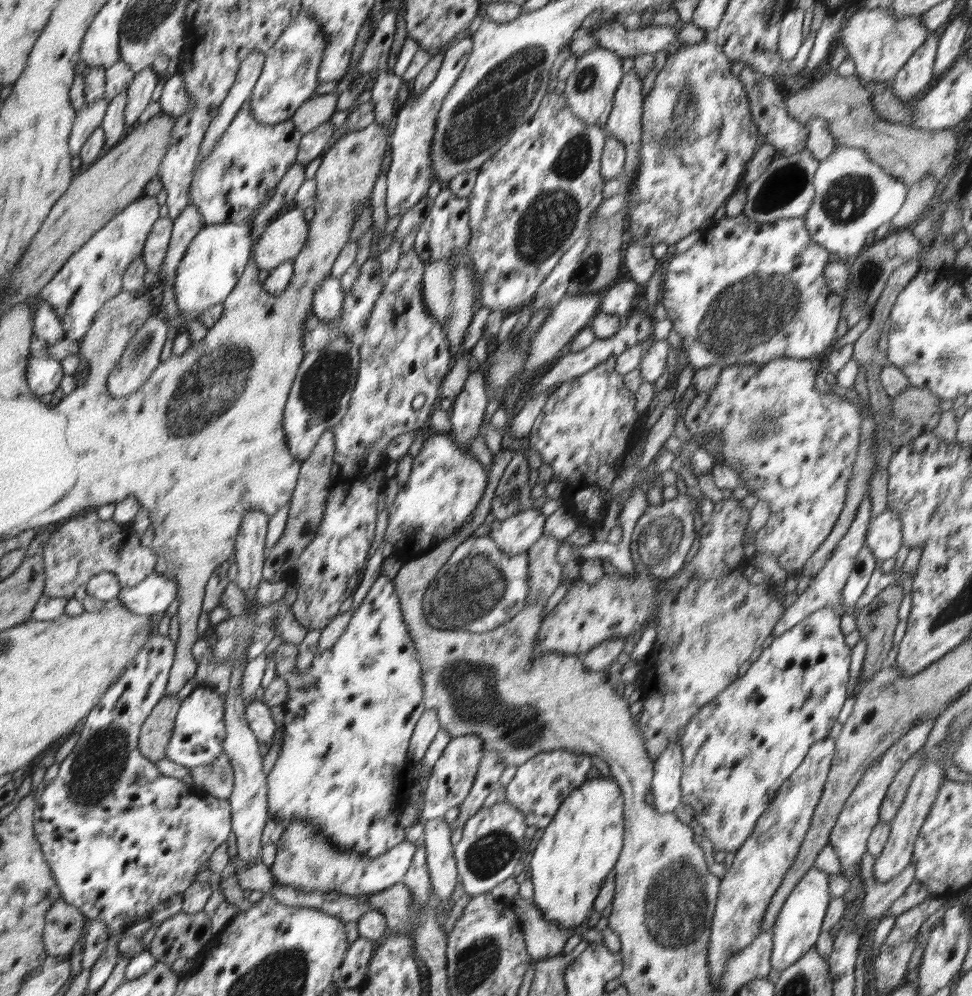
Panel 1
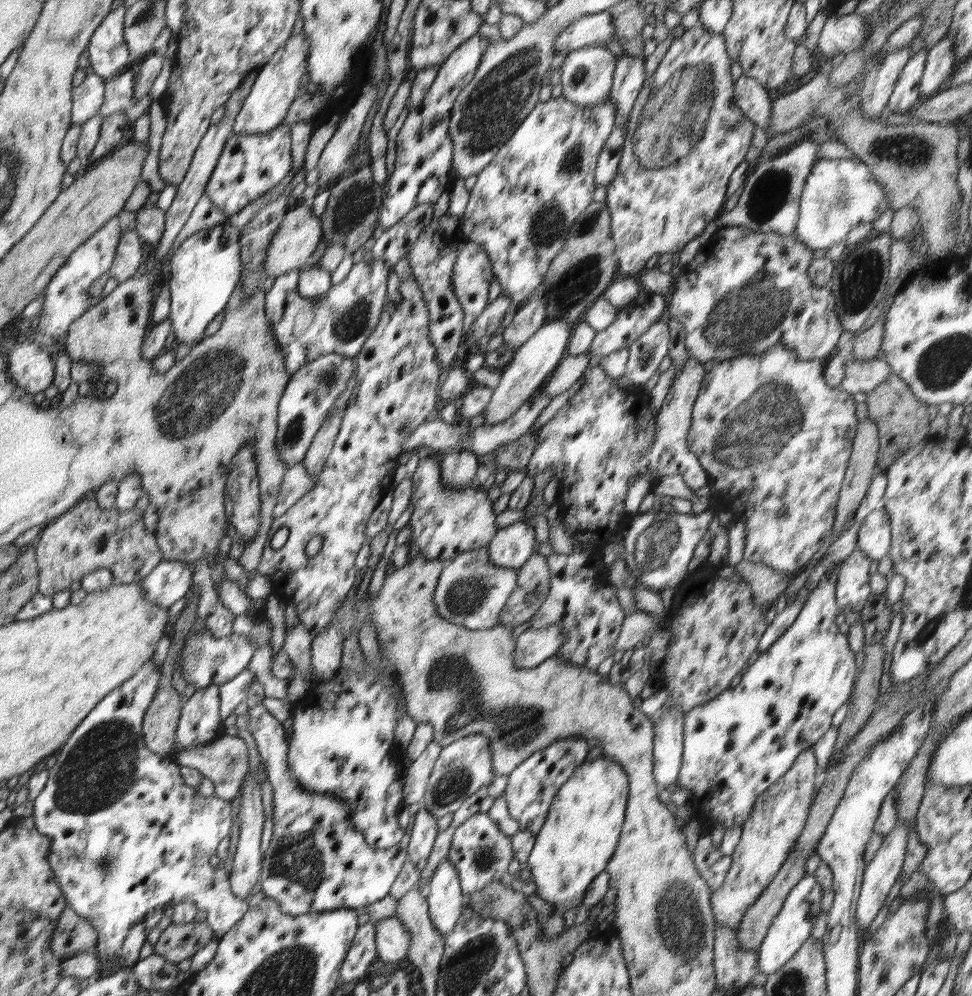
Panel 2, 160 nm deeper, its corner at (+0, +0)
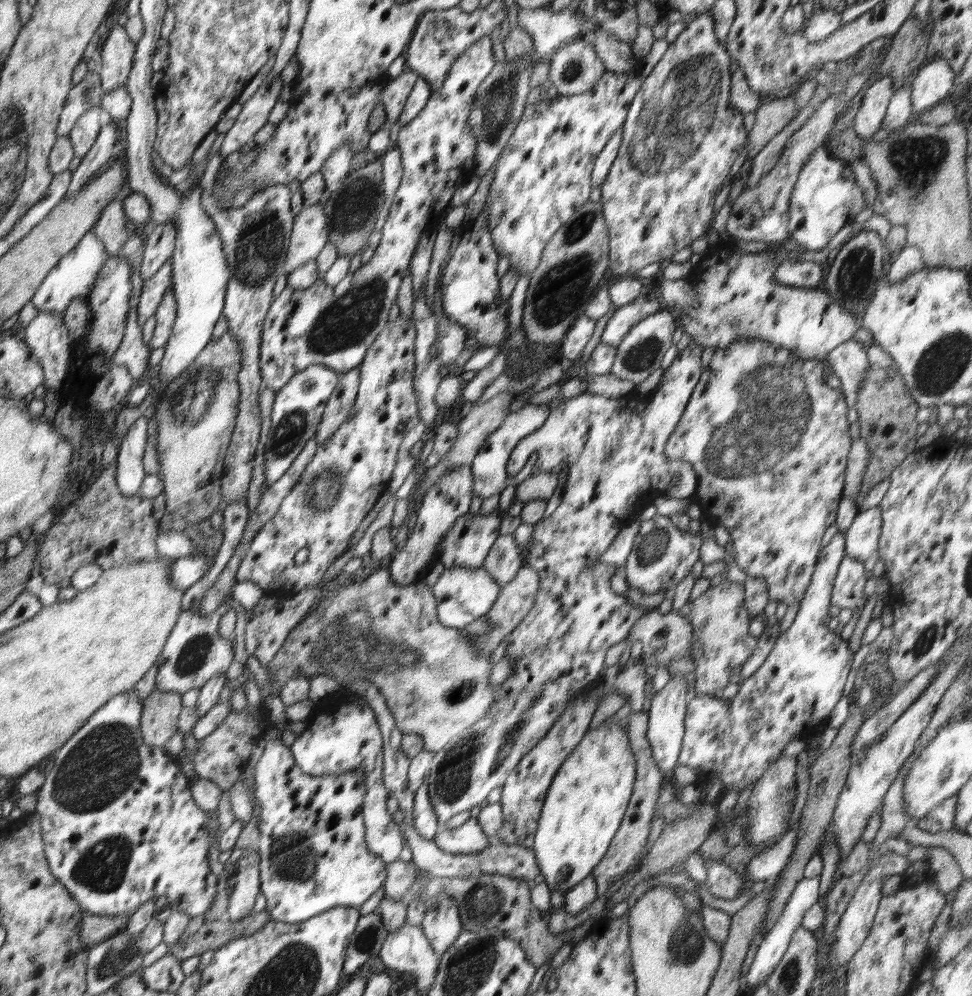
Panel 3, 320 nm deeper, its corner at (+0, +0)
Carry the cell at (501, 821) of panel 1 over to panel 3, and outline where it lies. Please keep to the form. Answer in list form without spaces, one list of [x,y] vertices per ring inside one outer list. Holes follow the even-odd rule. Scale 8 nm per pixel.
[[[470,817],[459,828],[440,829],[438,834],[433,836],[433,841],[444,852],[471,855],[472,853],[481,853],[489,847],[487,837],[478,823],[478,818]]]

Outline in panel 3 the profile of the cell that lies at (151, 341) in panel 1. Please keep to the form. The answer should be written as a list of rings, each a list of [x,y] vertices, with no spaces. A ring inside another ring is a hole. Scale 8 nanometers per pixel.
[[[172,286],[164,294],[164,300],[160,302],[154,316],[156,316],[156,326],[154,336],[148,345],[150,350],[166,347],[173,333],[173,326],[177,319],[177,300],[174,300]]]

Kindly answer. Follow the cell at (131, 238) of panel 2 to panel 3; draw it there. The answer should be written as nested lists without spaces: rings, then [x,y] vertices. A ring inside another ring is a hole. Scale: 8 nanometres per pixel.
[[[114,199],[101,212],[96,226],[92,228],[94,236],[104,243],[109,255],[122,257],[122,245],[130,234],[128,230],[125,230],[125,224],[128,226],[128,218],[123,211],[122,201]]]

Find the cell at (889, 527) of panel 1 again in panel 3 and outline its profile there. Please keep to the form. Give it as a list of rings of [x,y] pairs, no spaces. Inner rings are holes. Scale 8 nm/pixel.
[[[879,505],[858,510],[851,526],[845,532],[846,556],[866,561],[879,550],[879,538],[882,526]]]

